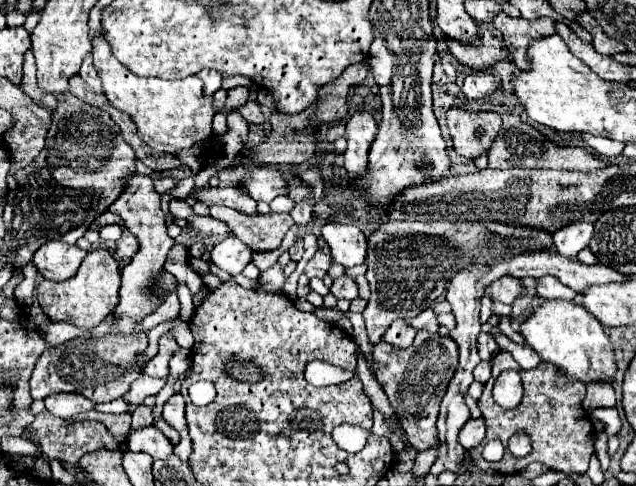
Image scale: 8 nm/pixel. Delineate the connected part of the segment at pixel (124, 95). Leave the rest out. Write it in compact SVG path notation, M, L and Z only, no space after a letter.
M104 28L92 40L94 68L104 82L104 94L110 104L136 122L138 136L160 154L178 154L192 144L206 140L212 134L212 98L202 96L202 80L198 76L188 76L184 80L164 80L164 78L138 78L122 62L116 60L112 48L106 40Z

